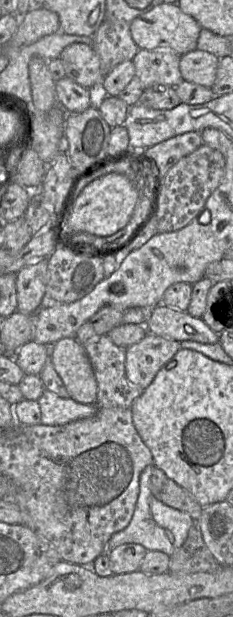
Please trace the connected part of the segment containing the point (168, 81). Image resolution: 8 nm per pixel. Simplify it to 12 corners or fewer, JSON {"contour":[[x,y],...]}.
{"contour":[[140,49],[133,58],[144,88],[176,87],[181,56]]}

